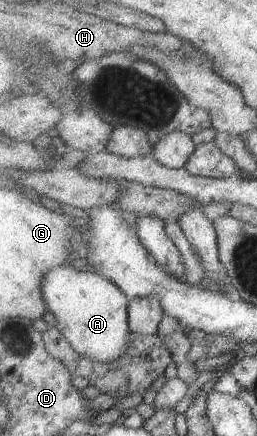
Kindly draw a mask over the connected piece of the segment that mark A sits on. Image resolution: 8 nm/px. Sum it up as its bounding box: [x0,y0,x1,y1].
[43,266,132,364]

